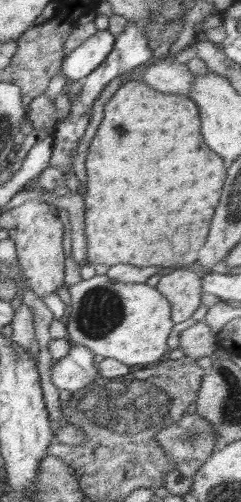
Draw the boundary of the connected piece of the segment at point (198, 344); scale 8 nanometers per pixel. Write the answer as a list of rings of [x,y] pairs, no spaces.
[[[205,321],[191,323],[179,336],[178,348],[193,360],[211,356],[217,346],[217,334]]]

